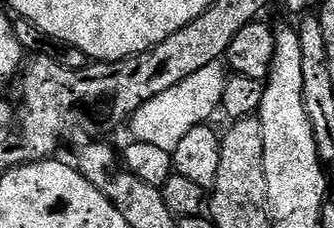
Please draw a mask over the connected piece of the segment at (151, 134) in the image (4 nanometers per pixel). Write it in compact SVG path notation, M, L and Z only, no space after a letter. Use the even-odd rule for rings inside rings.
M222 61L213 64L205 64L205 68L193 72L193 76L185 76L181 84L173 84L169 92L161 92L161 96L153 96L129 119L131 126L131 138L137 142L154 144L156 148L165 148L173 151L177 144L181 144L182 138L193 128L202 126L212 121L215 110L223 105L223 92L229 74Z

